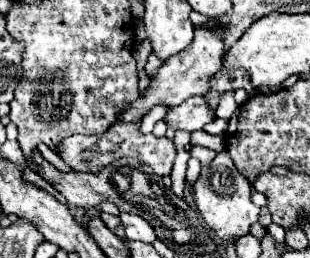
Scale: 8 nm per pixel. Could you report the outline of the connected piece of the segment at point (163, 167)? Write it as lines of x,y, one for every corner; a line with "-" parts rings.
118,121
106,133
102,133
100,137
92,137
92,135
68,137
68,139
60,141
60,153
58,155
74,171
84,171
84,173
100,173
114,159
134,157
134,159
150,165
156,175
160,175
160,177
170,175
172,161
176,157
174,143
170,139
166,139
166,137
156,139
152,133
150,135
140,135
138,127
140,127
140,123
122,123
122,121

